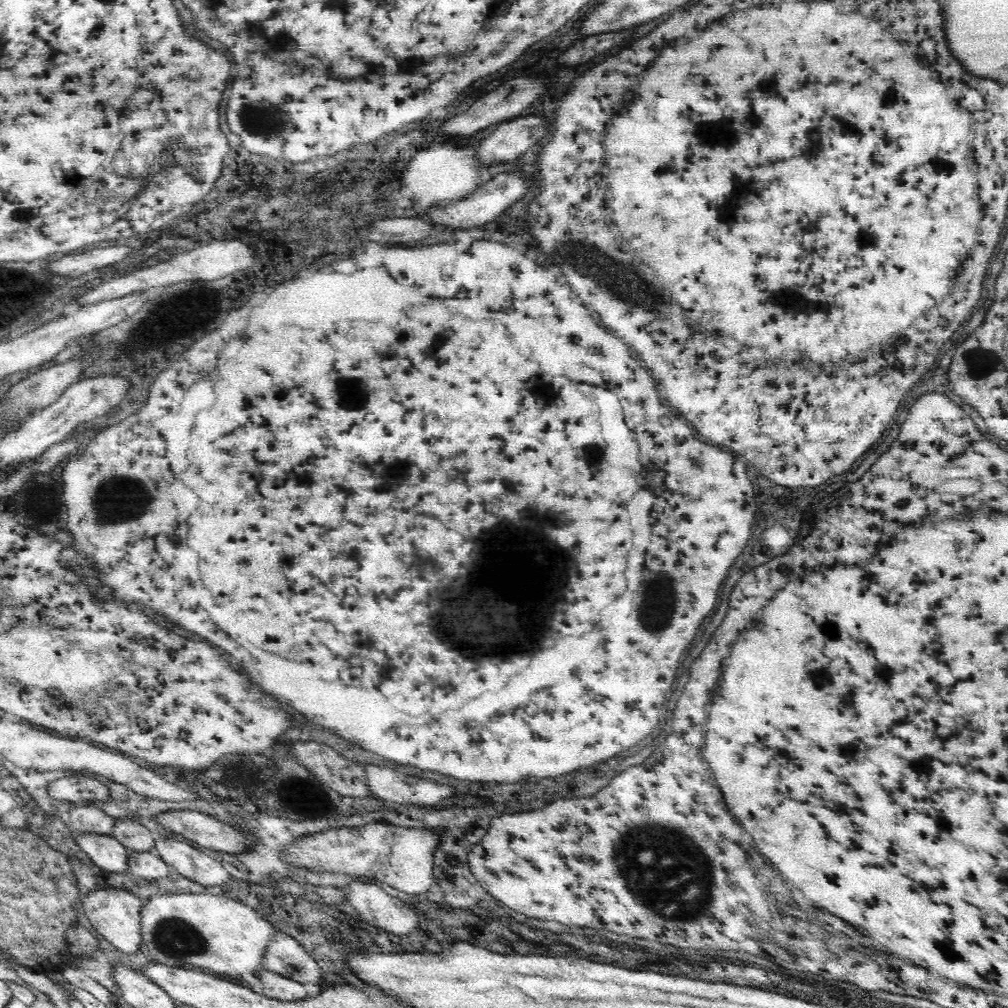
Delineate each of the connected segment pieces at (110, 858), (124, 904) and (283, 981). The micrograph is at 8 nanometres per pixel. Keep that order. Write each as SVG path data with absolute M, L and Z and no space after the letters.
M85 834L75 839L96 867L114 874L128 872L128 850L113 835Z
M108 888L108 890L98 890L98 892L88 894L83 899L83 903L86 917L90 920L92 927L113 946L115 952L126 955L141 953L141 909L143 903L140 898L130 892L124 892L124 890Z
M269 970L258 972L262 984L264 984L263 994L279 1001L301 1001L306 1000L308 993L304 986L298 981L290 980Z

